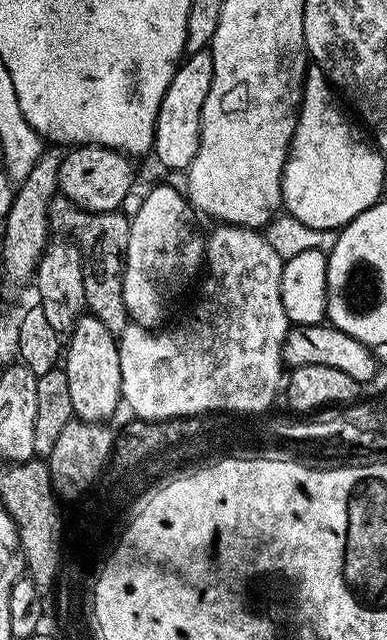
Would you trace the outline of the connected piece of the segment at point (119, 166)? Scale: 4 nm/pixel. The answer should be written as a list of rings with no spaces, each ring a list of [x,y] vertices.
[[[76,145],[69,151],[72,152],[61,158],[58,169],[56,186],[59,194],[87,211],[115,211],[123,208],[123,203],[127,201],[136,183],[133,160],[121,151],[95,145]]]

